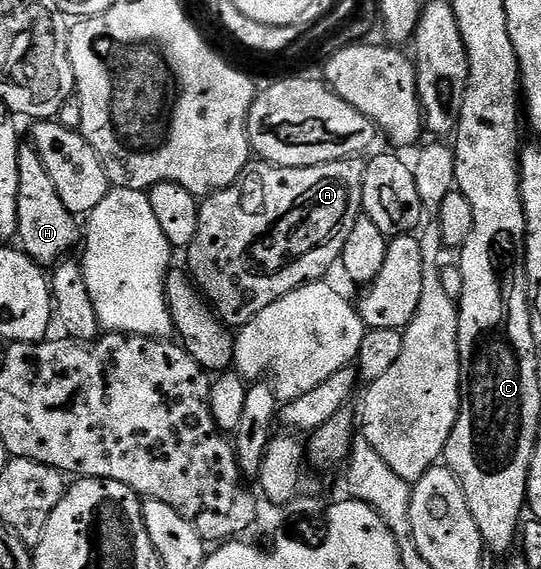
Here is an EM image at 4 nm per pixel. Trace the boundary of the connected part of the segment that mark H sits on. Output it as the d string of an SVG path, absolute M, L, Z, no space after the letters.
M25 141L18 146L17 168L19 169L19 193L17 194L16 238L21 239L20 250L30 255L36 263L56 265L72 252L69 250L76 243L78 246L78 216L72 215L67 205L63 205L63 197L59 197L55 184L43 166L43 159L33 148L32 142Z

